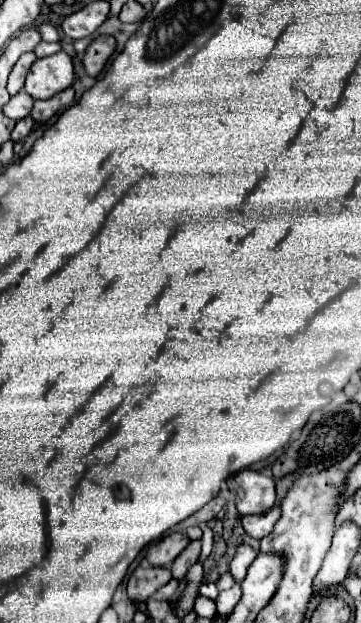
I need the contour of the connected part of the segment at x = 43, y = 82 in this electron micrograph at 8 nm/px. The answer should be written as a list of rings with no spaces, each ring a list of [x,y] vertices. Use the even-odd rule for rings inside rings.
[[[65,51],[37,59],[29,69],[25,91],[33,99],[49,99],[73,85],[73,61]]]

